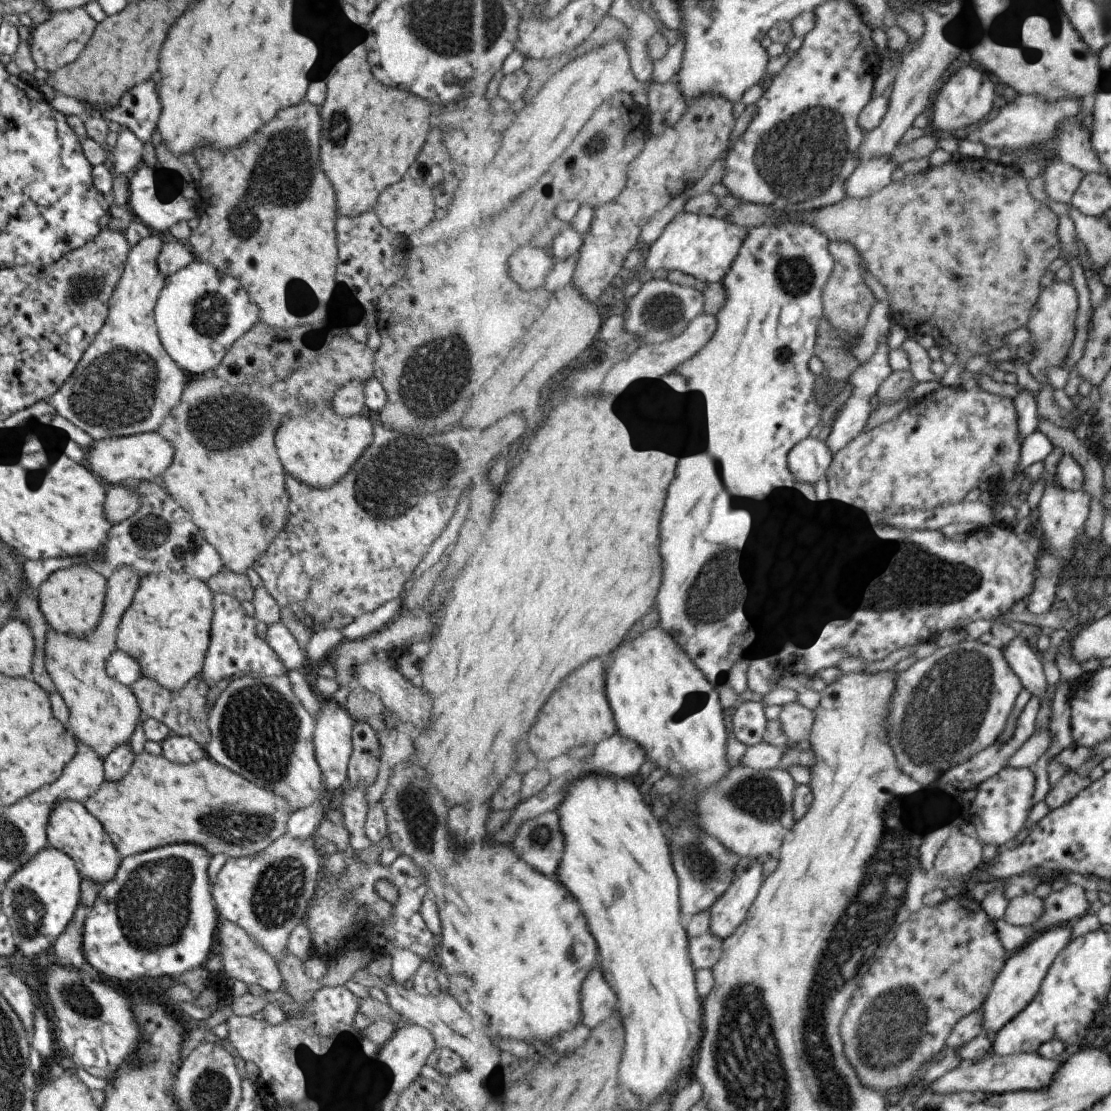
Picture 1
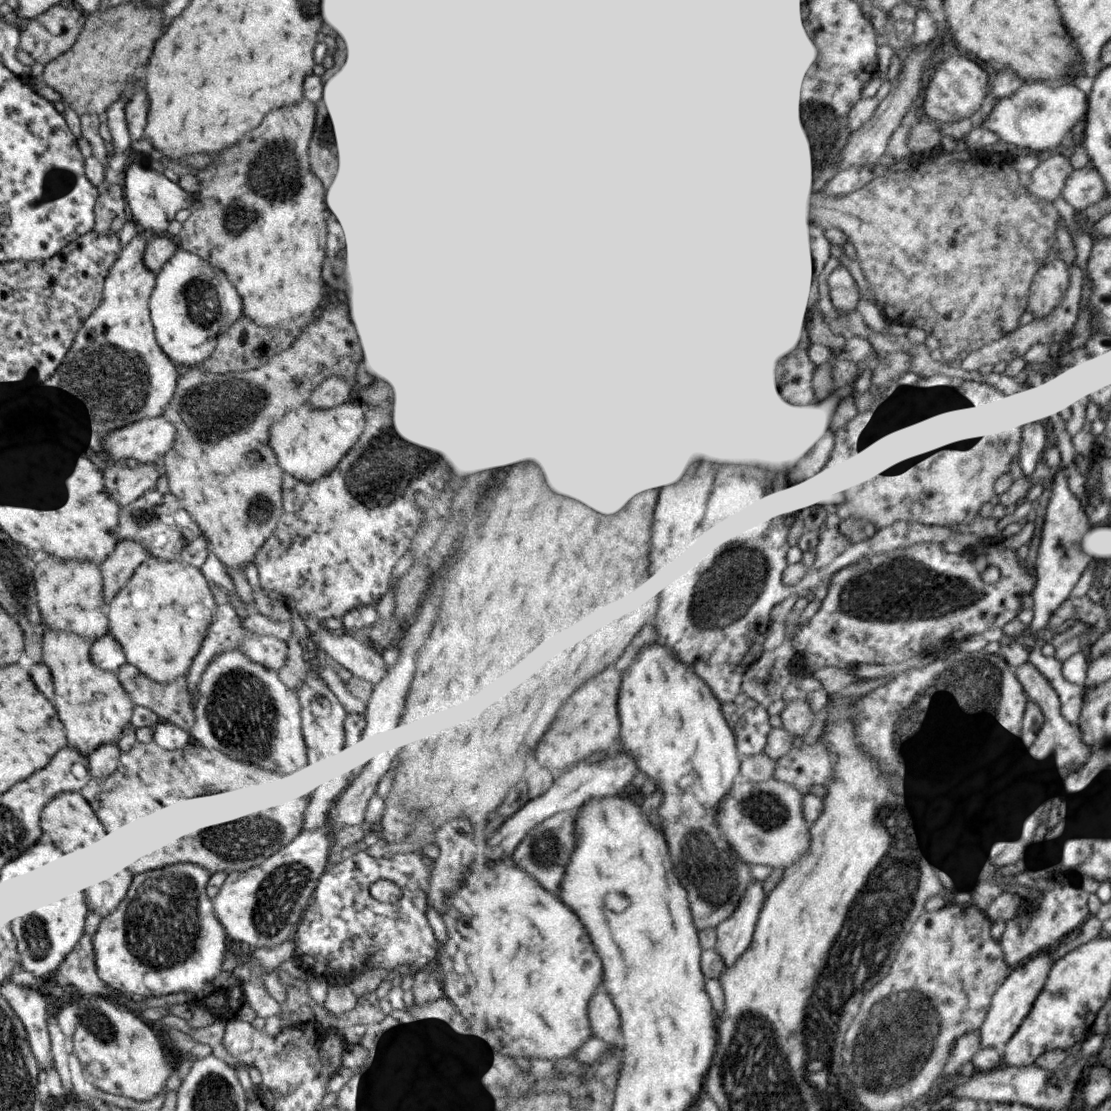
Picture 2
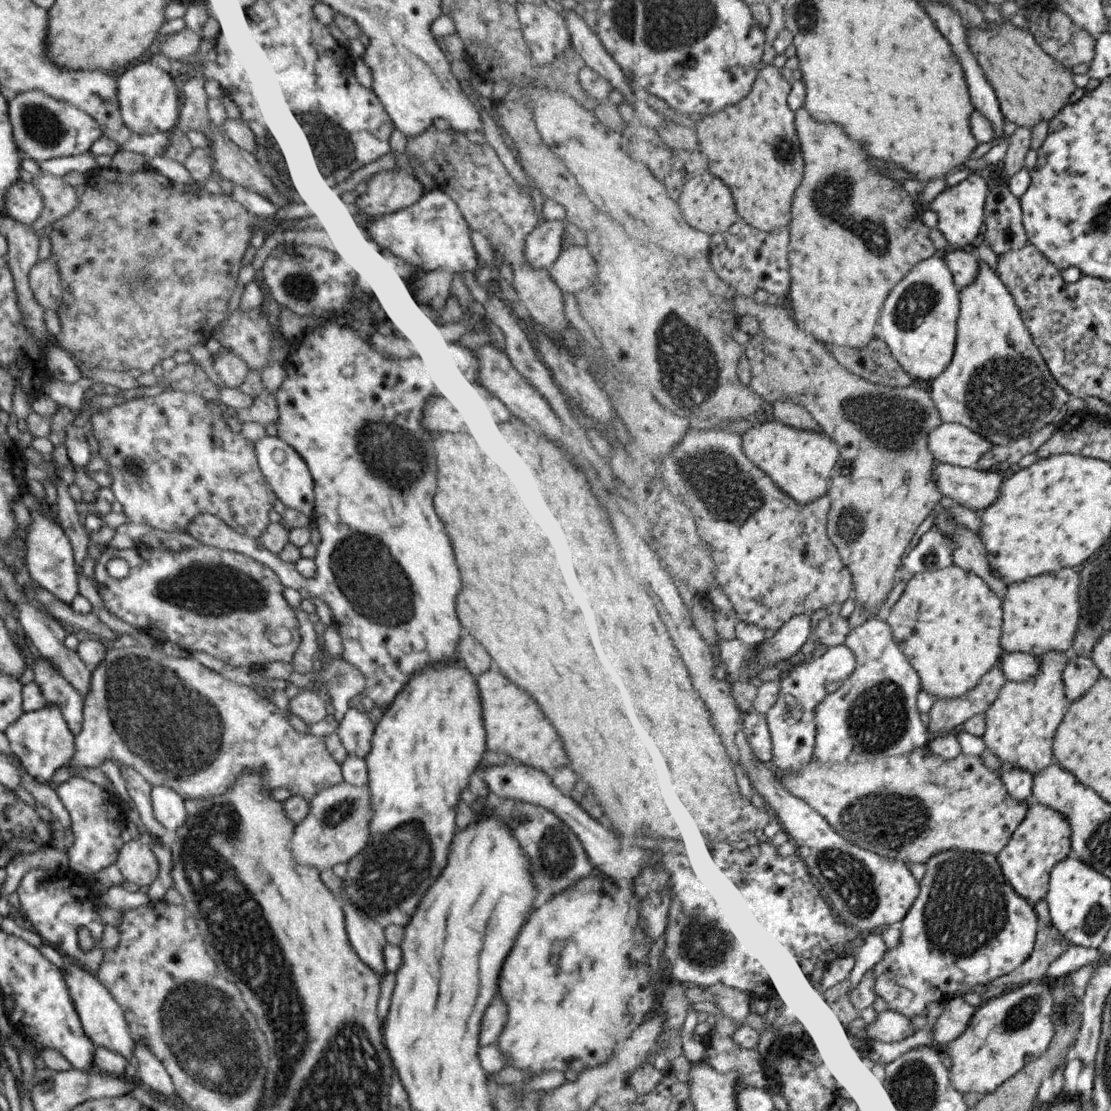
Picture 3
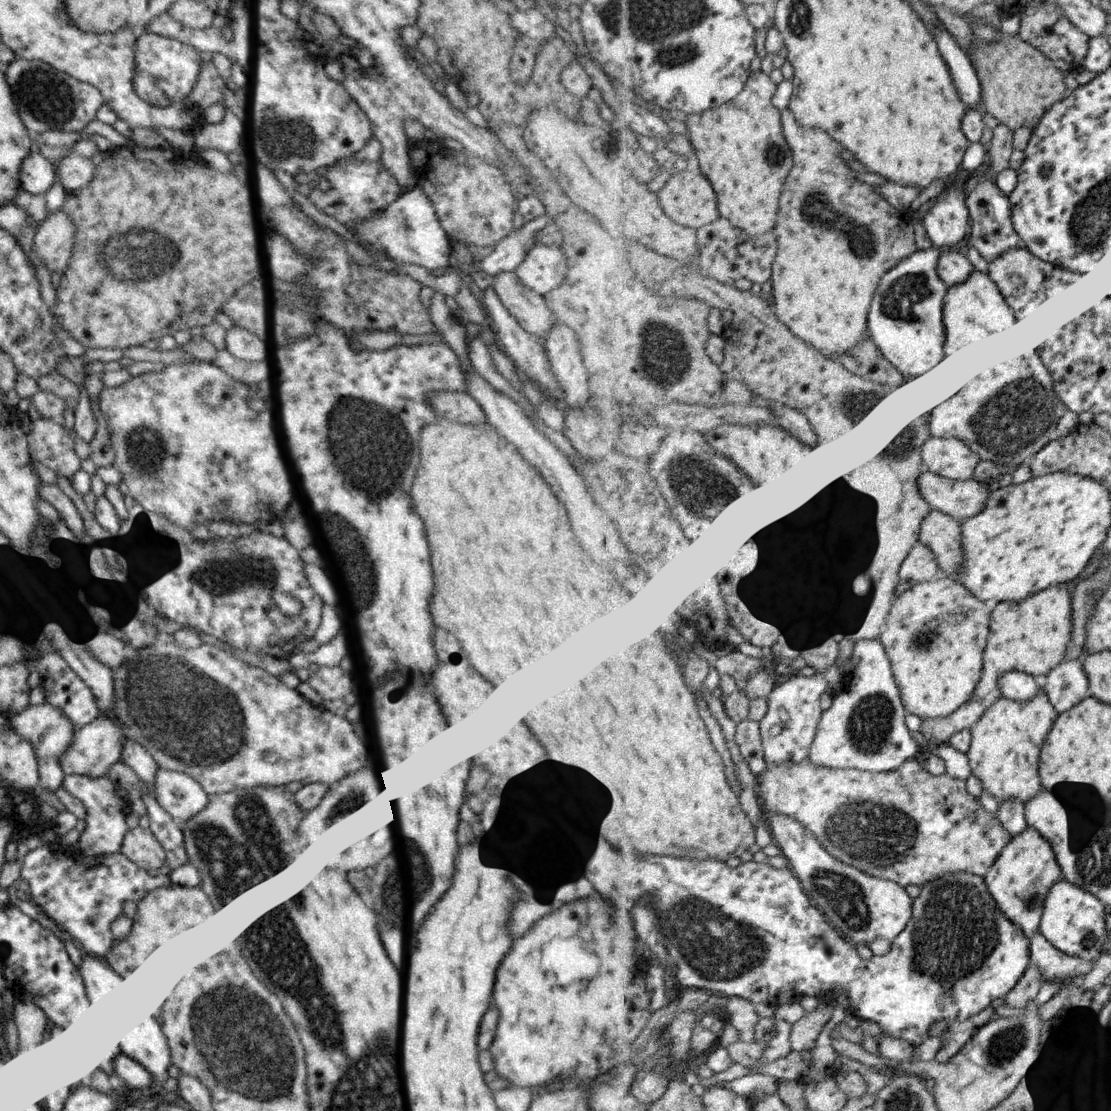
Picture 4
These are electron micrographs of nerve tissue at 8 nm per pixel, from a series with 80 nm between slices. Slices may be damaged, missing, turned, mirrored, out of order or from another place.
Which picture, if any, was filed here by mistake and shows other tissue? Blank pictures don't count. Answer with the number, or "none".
none

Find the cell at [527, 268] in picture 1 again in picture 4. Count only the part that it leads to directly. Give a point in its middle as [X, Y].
[543, 268]

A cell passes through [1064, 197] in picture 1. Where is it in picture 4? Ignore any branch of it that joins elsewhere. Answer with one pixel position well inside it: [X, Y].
[72, 171]

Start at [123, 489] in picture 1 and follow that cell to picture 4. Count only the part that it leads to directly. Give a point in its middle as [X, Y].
[963, 499]

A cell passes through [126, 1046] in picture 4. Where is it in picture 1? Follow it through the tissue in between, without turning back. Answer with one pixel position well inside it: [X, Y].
[1024, 973]

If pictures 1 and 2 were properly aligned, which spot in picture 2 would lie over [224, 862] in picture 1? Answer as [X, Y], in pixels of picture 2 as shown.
[229, 872]

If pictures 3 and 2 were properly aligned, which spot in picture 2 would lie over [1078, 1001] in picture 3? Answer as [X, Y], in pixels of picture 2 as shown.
[52, 1024]

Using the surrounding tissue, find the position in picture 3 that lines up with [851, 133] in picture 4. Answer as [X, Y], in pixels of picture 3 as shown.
[865, 138]

